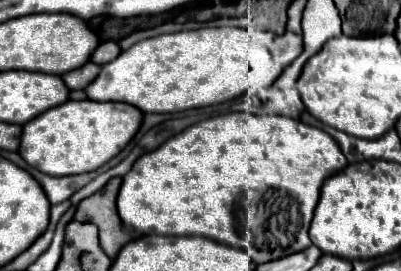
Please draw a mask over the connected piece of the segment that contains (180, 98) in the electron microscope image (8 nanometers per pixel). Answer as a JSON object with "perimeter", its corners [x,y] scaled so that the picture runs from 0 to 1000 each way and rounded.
{"perimeter":[[[499,103],[439,125],[404,125],[334,162],[299,192],[299,207],[249,251],[249,273],[224,317],[209,325],[214,354],[239,376],[314,376],[354,413],[429,421],[474,399],[509,399],[554,384],[589,354],[613,347],[618,325],[678,310],[693,266],[678,266],[678,207],[668,170],[653,155],[653,125],[608,103]]]}

